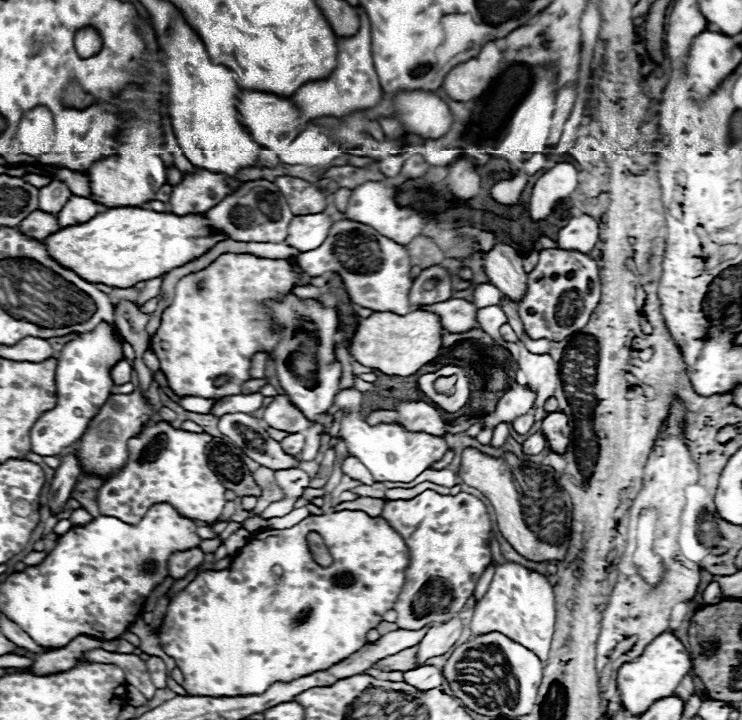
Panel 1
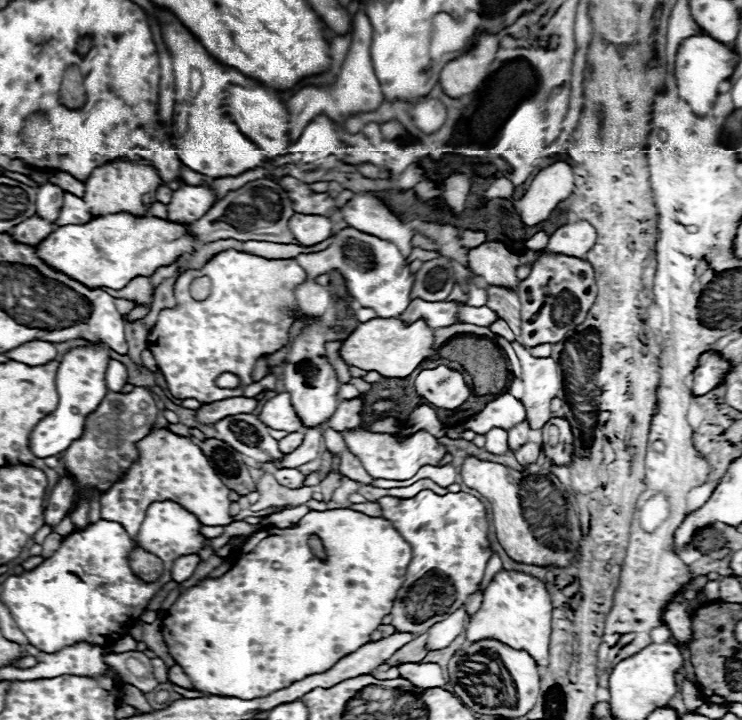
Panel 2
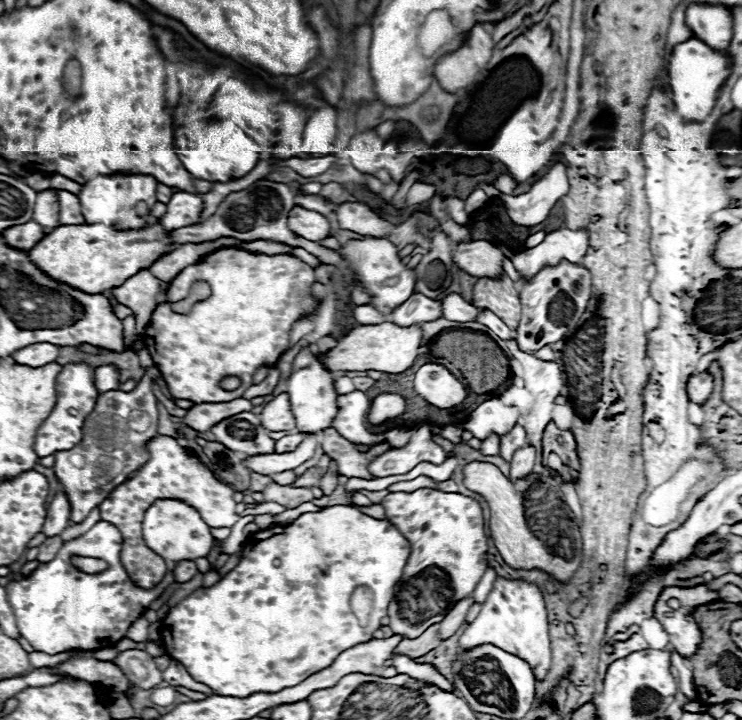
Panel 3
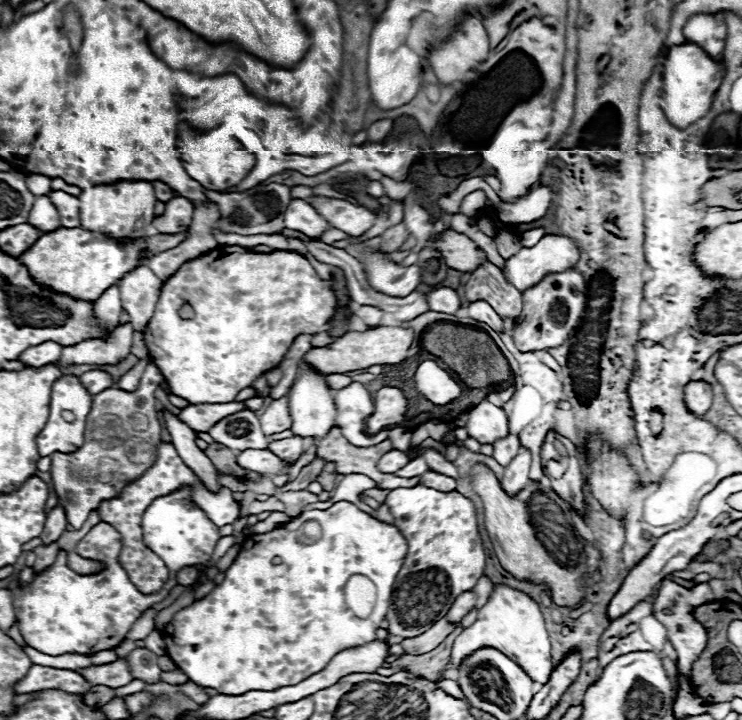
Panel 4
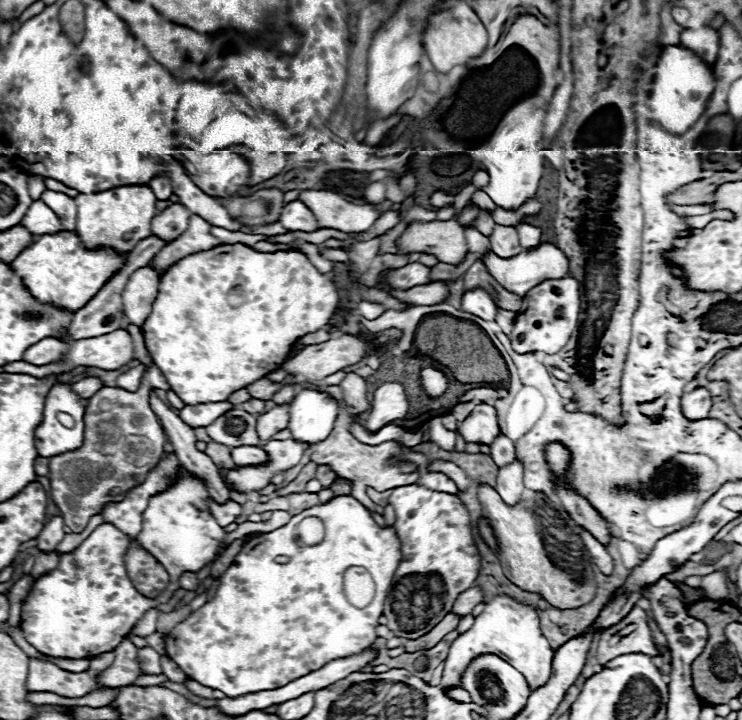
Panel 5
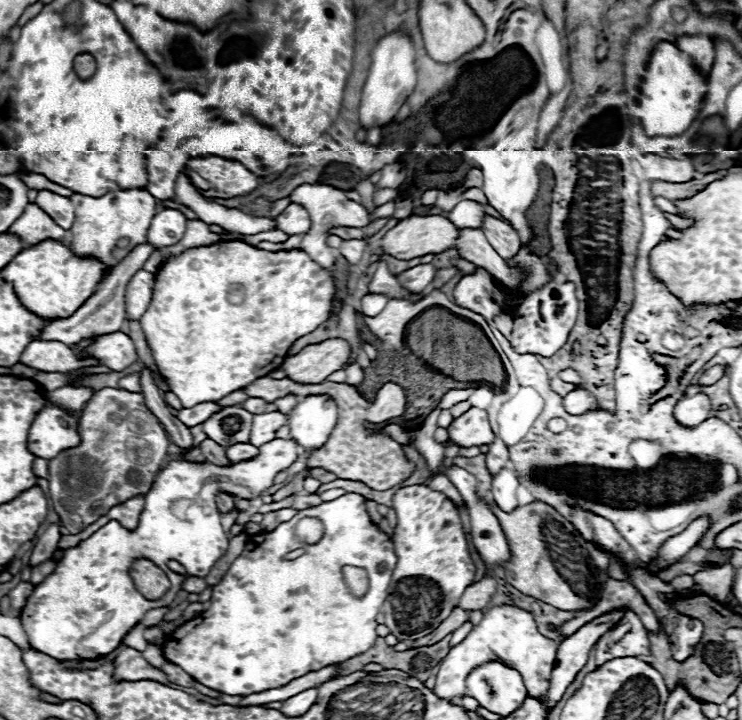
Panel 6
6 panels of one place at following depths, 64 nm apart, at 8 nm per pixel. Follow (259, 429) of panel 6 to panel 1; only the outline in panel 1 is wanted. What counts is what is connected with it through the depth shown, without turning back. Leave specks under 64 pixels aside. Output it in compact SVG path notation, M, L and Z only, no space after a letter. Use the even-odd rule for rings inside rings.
M274 396L274 400L266 406L264 410L264 418L262 418L268 426L276 428L276 430L284 430L284 432L302 432L306 428L310 428L310 420L290 402L288 396Z

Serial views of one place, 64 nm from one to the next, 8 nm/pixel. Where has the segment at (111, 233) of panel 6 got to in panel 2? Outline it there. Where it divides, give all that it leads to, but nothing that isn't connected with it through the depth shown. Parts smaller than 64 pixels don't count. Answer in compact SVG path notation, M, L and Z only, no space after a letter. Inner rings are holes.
M112 160L104 166L94 168L94 172L86 180L84 200L90 204L90 212L94 216L108 216L114 212L130 212L144 214L150 204L156 202L156 190L162 186L162 178L152 164L146 162L130 162L130 160Z

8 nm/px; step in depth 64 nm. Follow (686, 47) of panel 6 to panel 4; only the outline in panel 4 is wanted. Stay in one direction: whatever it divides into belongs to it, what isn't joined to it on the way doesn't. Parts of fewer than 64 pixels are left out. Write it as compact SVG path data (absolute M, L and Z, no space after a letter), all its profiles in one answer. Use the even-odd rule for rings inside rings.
M694 14L688 18L686 42L694 42L700 48L706 48L710 56L720 56L726 42L726 22L718 20L718 14Z

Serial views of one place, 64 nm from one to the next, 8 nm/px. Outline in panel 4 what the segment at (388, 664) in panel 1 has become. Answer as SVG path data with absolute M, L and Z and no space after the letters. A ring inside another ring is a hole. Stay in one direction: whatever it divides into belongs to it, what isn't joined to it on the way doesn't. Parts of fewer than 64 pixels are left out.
M446 618L438 620L438 624L434 624L432 628L428 628L422 636L416 638L404 638L400 644L404 648L406 654L426 654L430 650L434 650L450 632L454 630L454 626L446 624Z

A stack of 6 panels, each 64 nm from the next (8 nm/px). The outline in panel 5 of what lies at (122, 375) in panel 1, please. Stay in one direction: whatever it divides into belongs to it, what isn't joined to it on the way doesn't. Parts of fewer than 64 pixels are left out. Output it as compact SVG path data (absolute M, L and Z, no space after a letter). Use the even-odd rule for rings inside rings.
M82 378L74 384L74 390L80 394L80 396L94 396L94 392L98 392L98 388L102 388L104 382L100 378Z

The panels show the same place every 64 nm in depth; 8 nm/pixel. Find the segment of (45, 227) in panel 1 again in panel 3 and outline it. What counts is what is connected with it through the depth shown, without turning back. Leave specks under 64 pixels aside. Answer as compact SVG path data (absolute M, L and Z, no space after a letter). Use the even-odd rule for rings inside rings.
M34 220L26 222L26 224L18 224L14 228L8 228L6 232L2 232L2 236L6 236L6 244L10 244L12 248L26 248L30 250L34 244L38 244L38 240L42 240L46 236L46 228Z

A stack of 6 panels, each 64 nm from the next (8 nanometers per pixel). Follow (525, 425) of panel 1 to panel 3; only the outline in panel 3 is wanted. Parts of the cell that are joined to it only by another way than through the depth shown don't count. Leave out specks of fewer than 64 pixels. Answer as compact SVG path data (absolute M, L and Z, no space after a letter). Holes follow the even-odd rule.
M514 426L508 434L504 434L502 436L502 440L500 440L502 444L500 444L500 456L504 458L504 460L510 460L512 458L512 454L518 450L518 448L522 448L522 446L526 446L528 444L528 440L526 440L526 430L522 428L522 426Z

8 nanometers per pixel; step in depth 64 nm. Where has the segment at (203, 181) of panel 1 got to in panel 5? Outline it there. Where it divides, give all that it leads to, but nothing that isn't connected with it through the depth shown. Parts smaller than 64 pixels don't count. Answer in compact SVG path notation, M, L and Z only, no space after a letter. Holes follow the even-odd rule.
M174 202L164 212L154 216L152 234L162 236L162 240L176 240L188 228L188 216L190 210L184 204Z

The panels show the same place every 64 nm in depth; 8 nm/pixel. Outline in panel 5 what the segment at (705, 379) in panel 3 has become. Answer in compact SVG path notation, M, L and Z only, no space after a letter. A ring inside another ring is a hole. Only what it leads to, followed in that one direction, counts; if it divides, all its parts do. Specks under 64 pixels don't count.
M696 390L696 392L684 392L682 396L682 412L690 420L702 420L708 416L712 406L712 396L706 390Z

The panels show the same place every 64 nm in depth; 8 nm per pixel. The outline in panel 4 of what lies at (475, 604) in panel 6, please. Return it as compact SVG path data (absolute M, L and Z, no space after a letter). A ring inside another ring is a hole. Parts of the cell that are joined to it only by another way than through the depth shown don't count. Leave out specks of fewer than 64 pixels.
M464 592L464 594L458 596L458 600L452 604L450 612L446 614L446 620L458 624L458 622L460 622L460 620L474 608L474 602L476 602L474 592Z

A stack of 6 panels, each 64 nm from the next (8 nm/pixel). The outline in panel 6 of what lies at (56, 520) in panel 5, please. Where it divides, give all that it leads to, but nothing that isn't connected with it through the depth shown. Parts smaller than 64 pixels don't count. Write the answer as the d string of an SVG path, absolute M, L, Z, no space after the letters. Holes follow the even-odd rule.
M50 524L36 540L34 544L34 550L32 550L32 556L30 556L30 564L36 566L52 556L58 554L58 542L60 542L62 534L60 534L60 524Z

